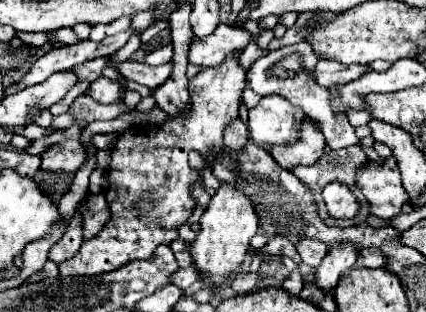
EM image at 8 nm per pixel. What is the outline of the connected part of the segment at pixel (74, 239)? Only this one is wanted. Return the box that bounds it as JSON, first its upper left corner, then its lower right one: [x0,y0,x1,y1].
[49,191,91,263]

